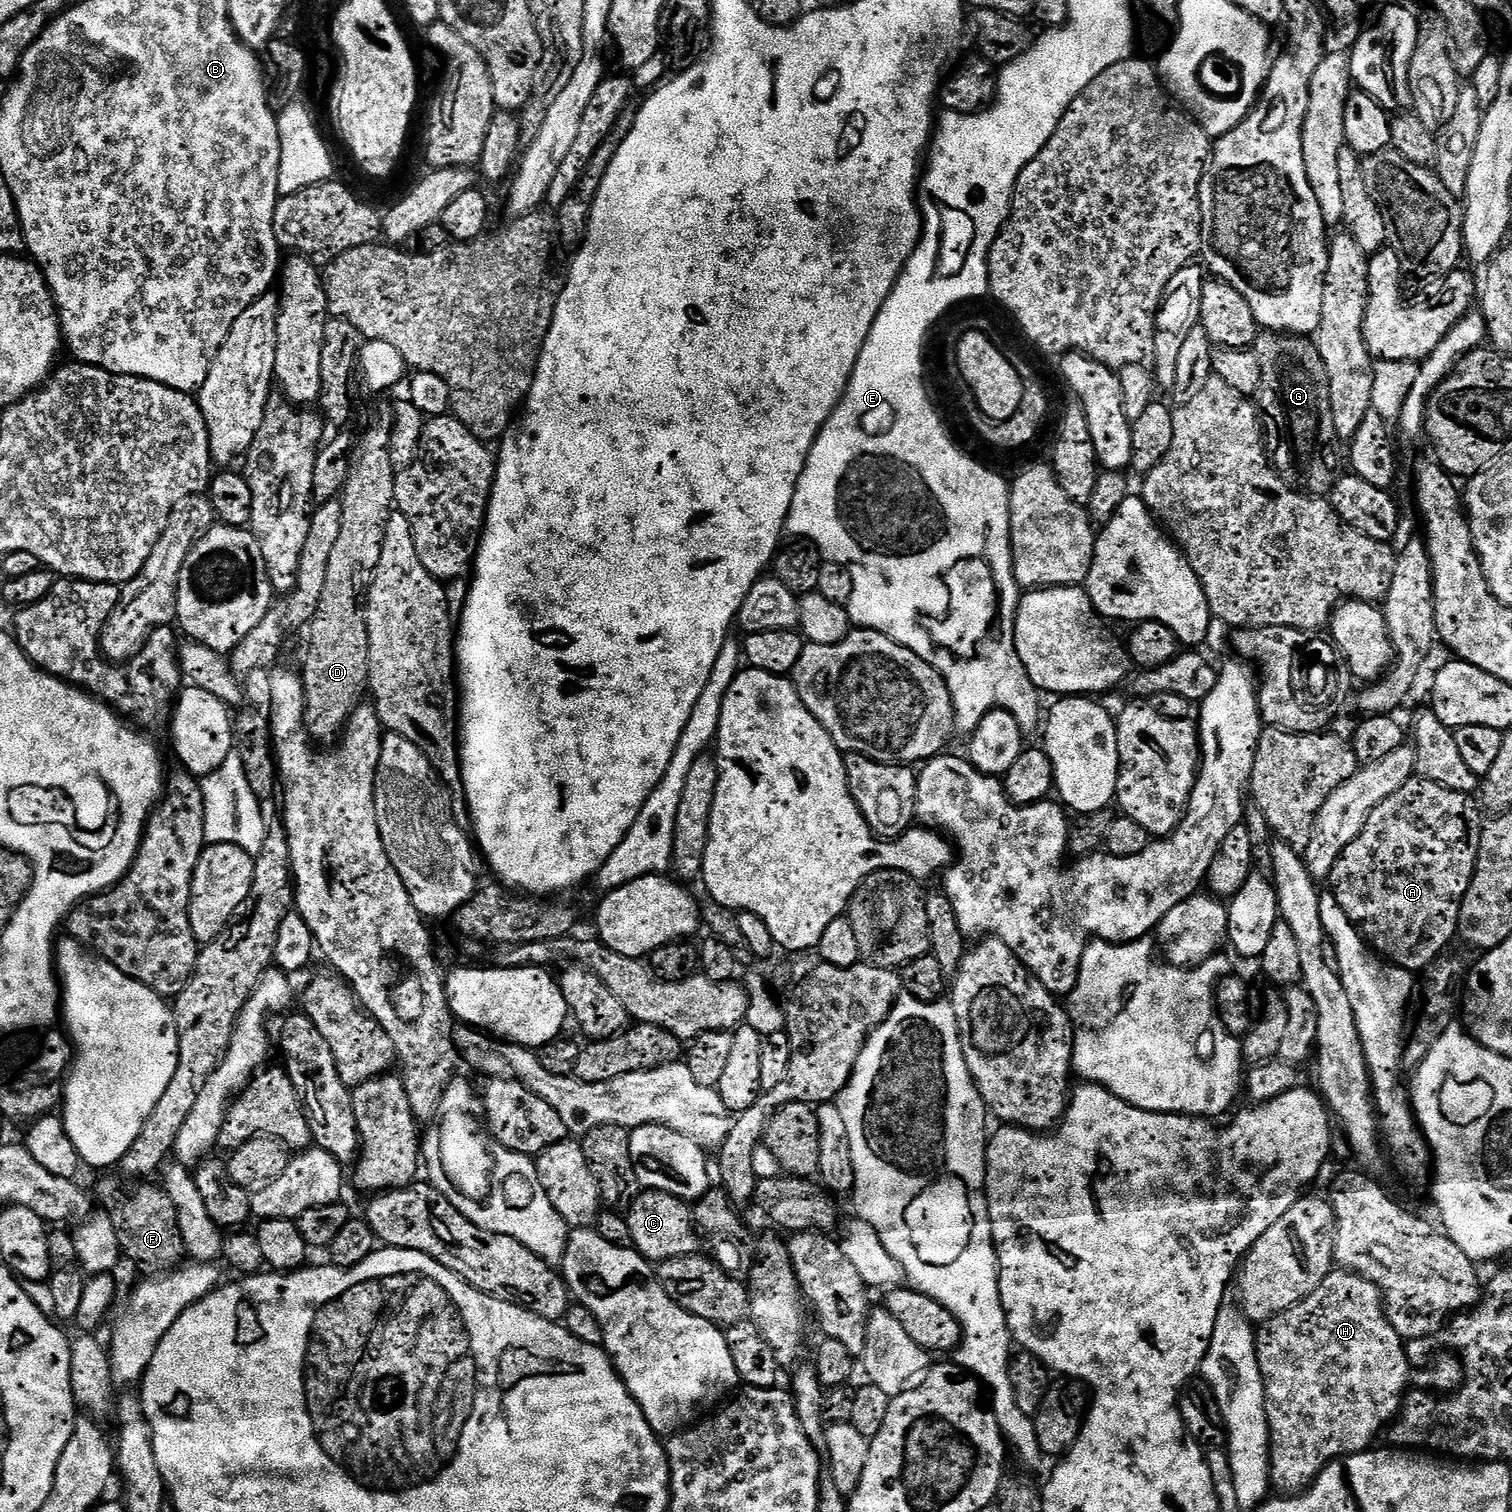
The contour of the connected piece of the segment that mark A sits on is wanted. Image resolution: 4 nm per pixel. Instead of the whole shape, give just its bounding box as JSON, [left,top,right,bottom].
[1330,778,1482,974]

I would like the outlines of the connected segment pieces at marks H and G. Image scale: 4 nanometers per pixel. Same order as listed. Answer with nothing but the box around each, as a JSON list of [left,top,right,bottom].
[[1256,1270,1410,1494],[1254,330,1338,494]]

